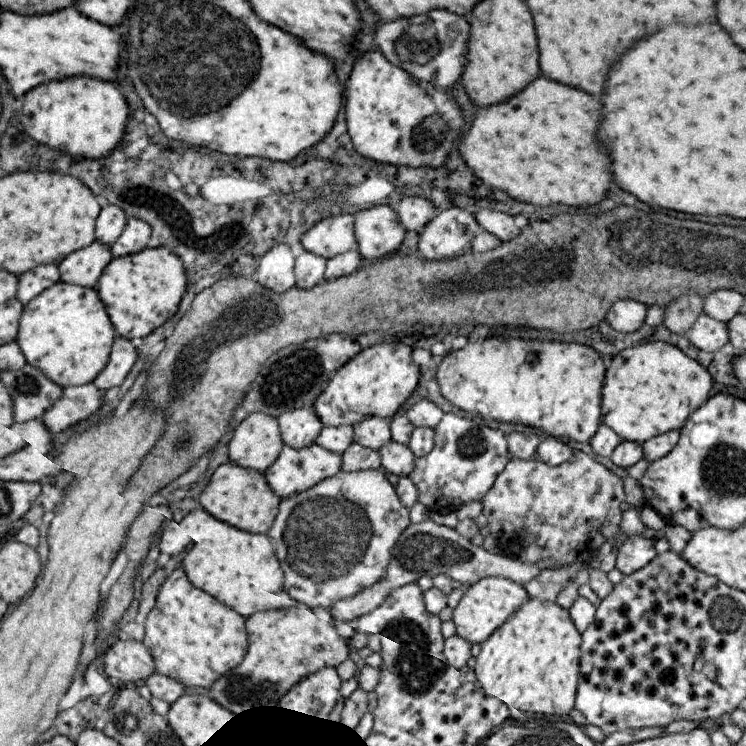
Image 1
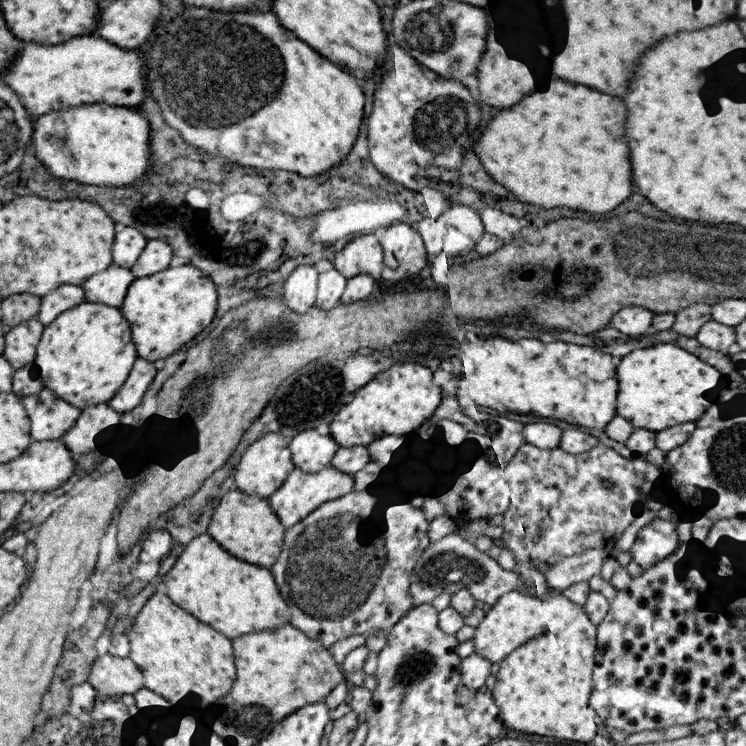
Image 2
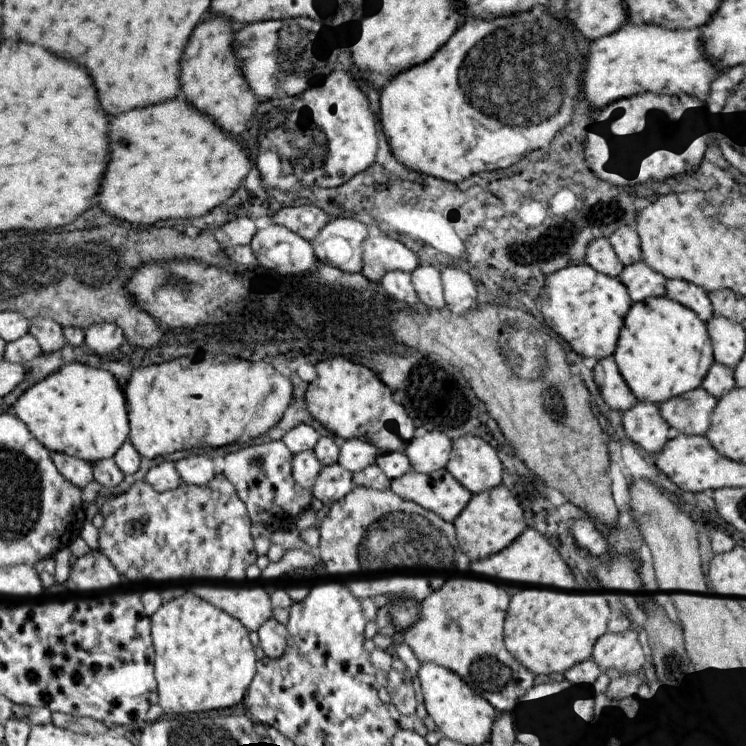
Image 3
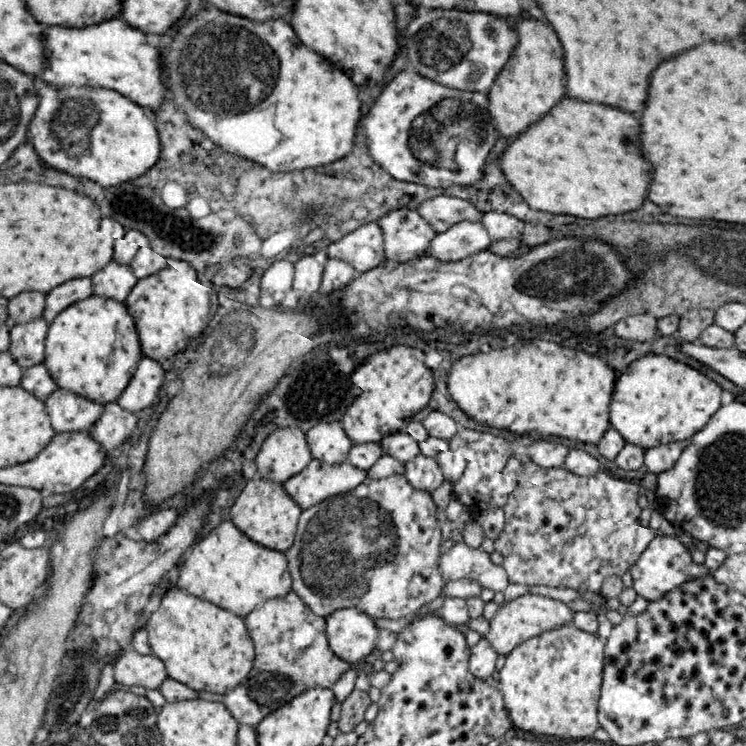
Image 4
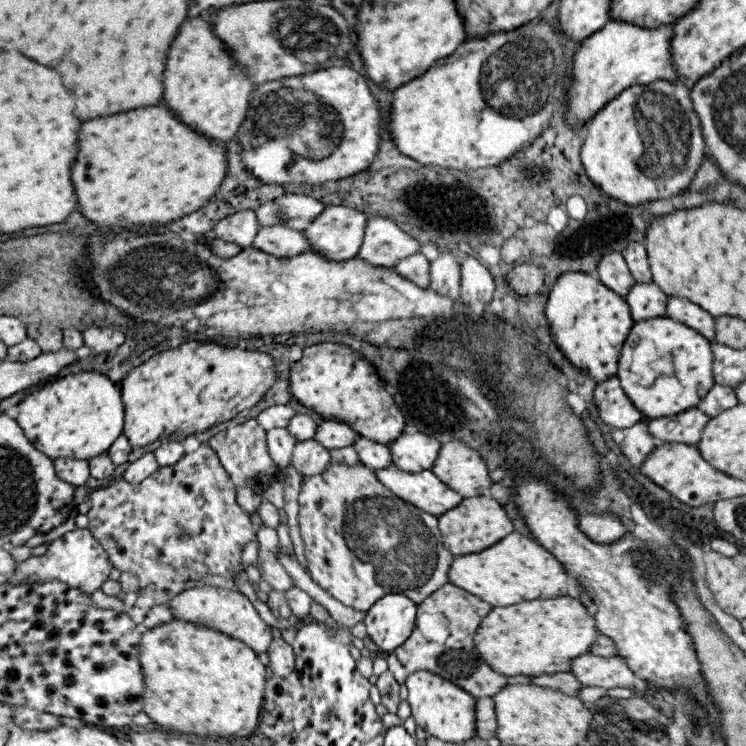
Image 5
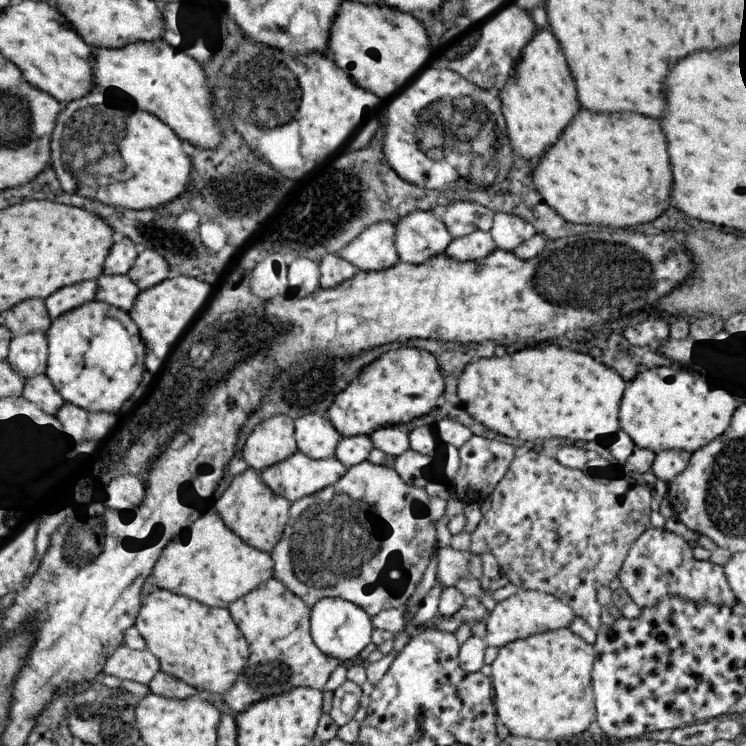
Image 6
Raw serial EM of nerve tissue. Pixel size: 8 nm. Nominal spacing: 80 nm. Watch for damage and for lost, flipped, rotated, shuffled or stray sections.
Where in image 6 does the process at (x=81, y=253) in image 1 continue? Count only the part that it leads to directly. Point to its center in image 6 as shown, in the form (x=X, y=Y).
(x=118, y=291)

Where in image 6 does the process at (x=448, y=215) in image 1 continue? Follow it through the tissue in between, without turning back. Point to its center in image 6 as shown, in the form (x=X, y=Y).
(x=478, y=245)

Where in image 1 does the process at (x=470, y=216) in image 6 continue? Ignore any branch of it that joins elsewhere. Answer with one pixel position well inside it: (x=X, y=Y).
(x=414, y=214)

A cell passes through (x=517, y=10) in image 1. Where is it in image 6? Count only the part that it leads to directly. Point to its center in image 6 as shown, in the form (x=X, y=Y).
(x=541, y=98)

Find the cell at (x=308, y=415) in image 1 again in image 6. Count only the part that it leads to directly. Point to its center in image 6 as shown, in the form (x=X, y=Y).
(x=316, y=437)

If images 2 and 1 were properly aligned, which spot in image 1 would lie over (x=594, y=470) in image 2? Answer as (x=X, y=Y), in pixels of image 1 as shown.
(x=579, y=485)

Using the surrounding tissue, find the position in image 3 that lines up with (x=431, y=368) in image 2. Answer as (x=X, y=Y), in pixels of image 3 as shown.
(x=318, y=362)

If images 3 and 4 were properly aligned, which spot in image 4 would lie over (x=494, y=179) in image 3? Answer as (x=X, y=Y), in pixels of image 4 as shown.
(x=243, y=168)

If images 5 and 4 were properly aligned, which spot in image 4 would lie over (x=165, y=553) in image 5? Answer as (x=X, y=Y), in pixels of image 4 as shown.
(x=579, y=564)

